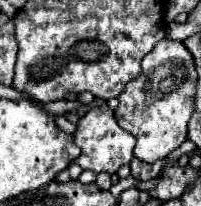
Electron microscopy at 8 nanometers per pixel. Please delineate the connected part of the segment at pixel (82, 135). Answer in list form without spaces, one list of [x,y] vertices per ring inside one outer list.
[[[107,104],[99,106],[99,108],[91,108],[85,116],[79,118],[77,130],[73,132],[73,140],[81,148],[81,154],[75,164],[79,164],[83,170],[93,170],[95,174],[99,174],[99,172],[115,174],[121,166],[129,164],[135,158],[133,156],[135,138],[129,132],[125,132],[123,128],[119,128],[119,124],[113,116],[113,110]]]

